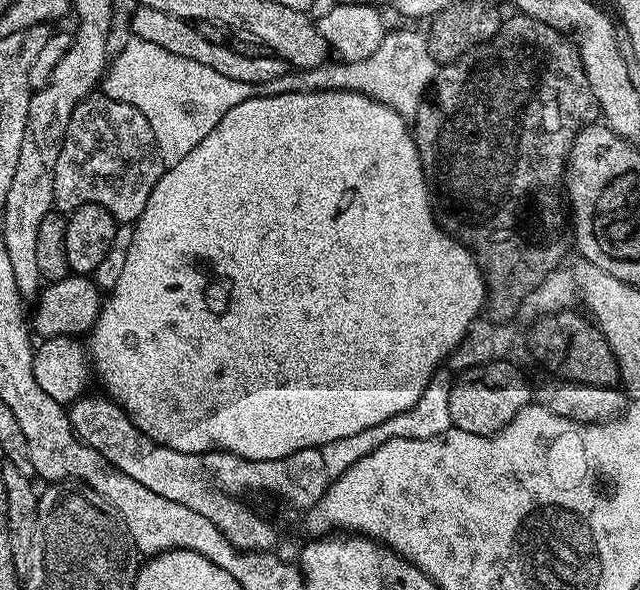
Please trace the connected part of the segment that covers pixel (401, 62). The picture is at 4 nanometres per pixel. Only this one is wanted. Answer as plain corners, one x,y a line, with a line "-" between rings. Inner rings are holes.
402,29
396,32
394,30
387,32
376,53
371,57
364,58
363,61
346,62
345,60
332,59
305,72
308,75
330,75
330,83
338,83
338,91
358,91
379,103
393,107
394,111
400,113
403,118
414,119
421,114
419,111
425,93
427,96
431,85
437,80
438,63
430,52
428,38
423,32
418,33
410,29

